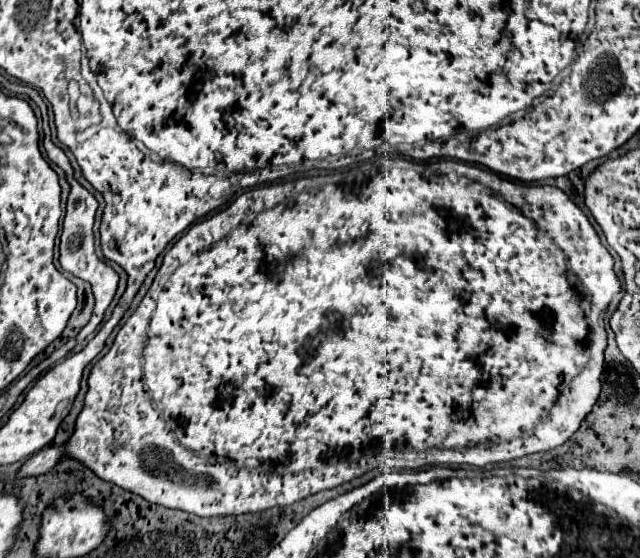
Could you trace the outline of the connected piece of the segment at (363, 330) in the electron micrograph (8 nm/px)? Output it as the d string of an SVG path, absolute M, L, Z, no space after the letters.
M373 158L361 164L355 164L345 170L337 170L333 174L319 174L319 176L305 176L289 182L269 184L253 188L245 194L241 194L235 202L231 202L225 210L203 218L201 222L193 224L189 232L185 232L175 246L165 254L163 264L141 300L139 308L131 314L131 318L123 324L123 328L117 332L117 338L111 346L111 350L93 366L89 374L89 392L85 396L85 406L75 422L75 432L69 438L69 442L63 448L43 448L41 452L33 454L17 472L19 478L29 476L41 476L49 472L55 462L61 458L61 454L69 454L71 458L77 458L85 466L89 466L99 478L113 482L129 492L135 492L143 496L149 502L161 504L165 508L177 508L185 510L203 518L211 516L239 516L239 514L251 514L251 512L263 512L275 506L289 506L293 502L299 502L307 496L313 496L321 490L335 488L339 484L345 484L353 478L359 478L361 474L377 468L383 462L389 462L397 468L417 468L417 466L449 466L457 468L459 465L468 464L475 468L485 468L495 462L507 462L515 460L527 454L535 452L547 452L563 442L567 442L573 432L581 426L583 418L591 412L593 404L599 398L601 392L601 372L603 372L603 352L607 346L607 332L605 332L605 320L603 314L611 302L611 298L621 290L619 280L613 272L613 258L607 252L607 248L601 244L595 228L587 220L587 216L569 200L565 192L561 192L555 186L537 186L537 184L517 184L497 172L491 172L474 164L459 164L457 160L437 160L437 162L415 162L405 158Z

